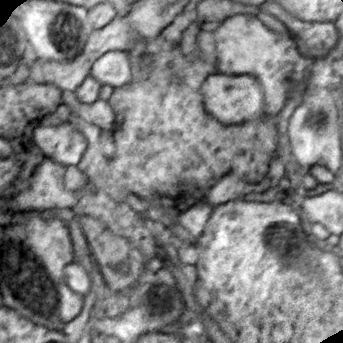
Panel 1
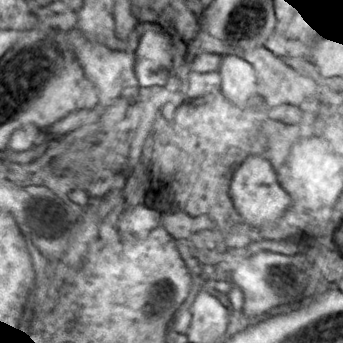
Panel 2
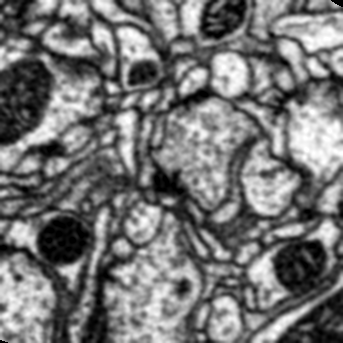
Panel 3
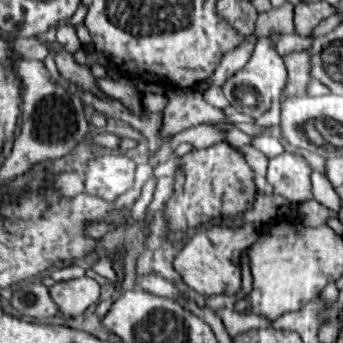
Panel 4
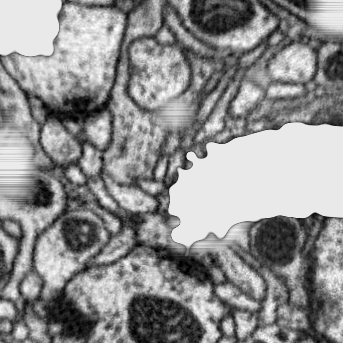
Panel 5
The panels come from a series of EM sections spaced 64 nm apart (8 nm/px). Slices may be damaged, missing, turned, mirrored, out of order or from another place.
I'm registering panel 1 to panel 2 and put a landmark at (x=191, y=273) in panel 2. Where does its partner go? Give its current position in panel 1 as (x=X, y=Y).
(x=280, y=201)

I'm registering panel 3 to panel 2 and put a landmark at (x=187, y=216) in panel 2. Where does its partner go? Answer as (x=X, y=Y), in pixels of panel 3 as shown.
(x=199, y=212)

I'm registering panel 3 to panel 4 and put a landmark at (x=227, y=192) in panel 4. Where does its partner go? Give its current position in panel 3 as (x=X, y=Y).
(x=220, y=134)

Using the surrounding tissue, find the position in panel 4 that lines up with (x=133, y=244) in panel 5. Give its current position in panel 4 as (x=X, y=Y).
(x=199, y=91)

